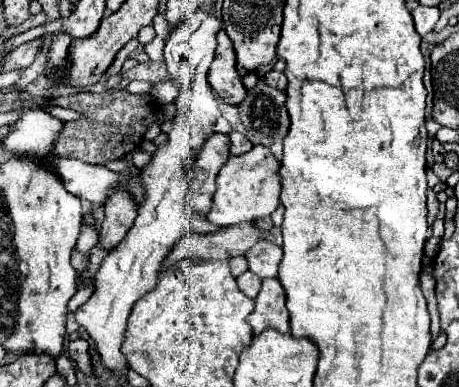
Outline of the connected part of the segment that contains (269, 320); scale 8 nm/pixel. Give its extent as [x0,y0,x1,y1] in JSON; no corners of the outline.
[248,278,288,336]

